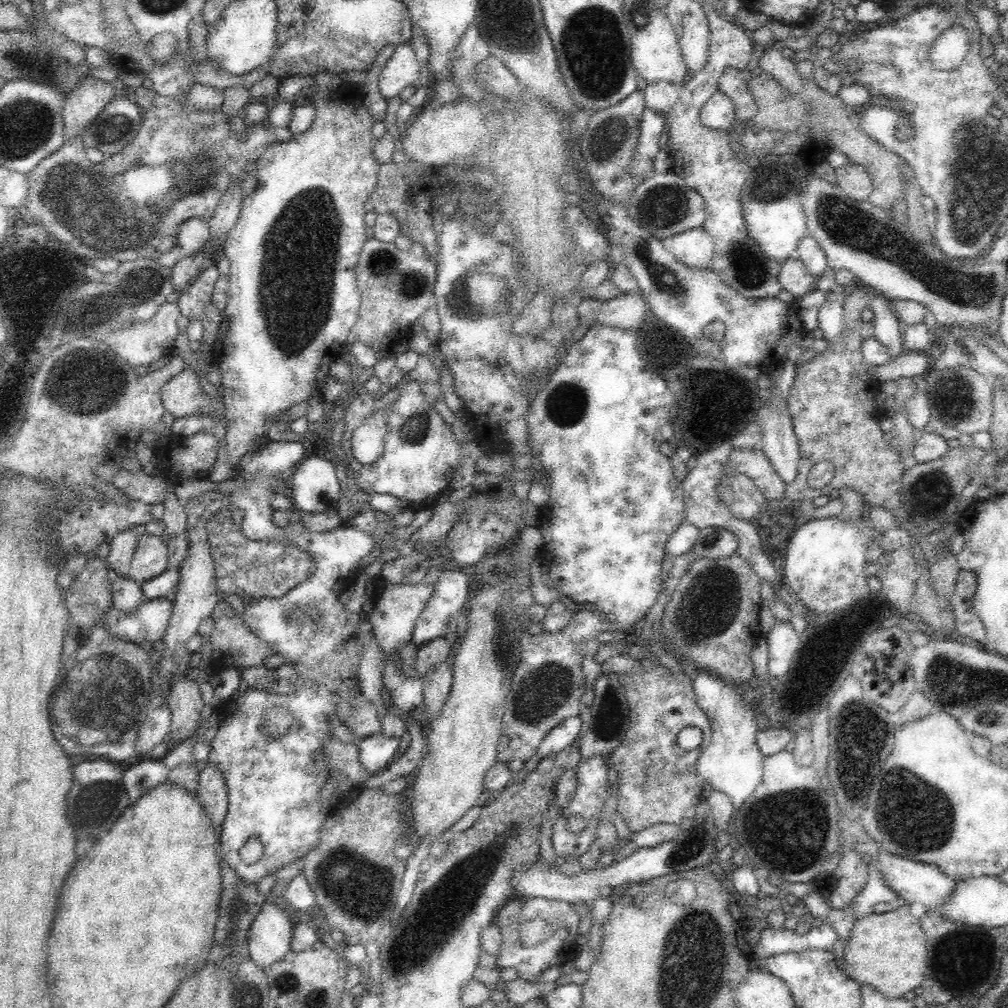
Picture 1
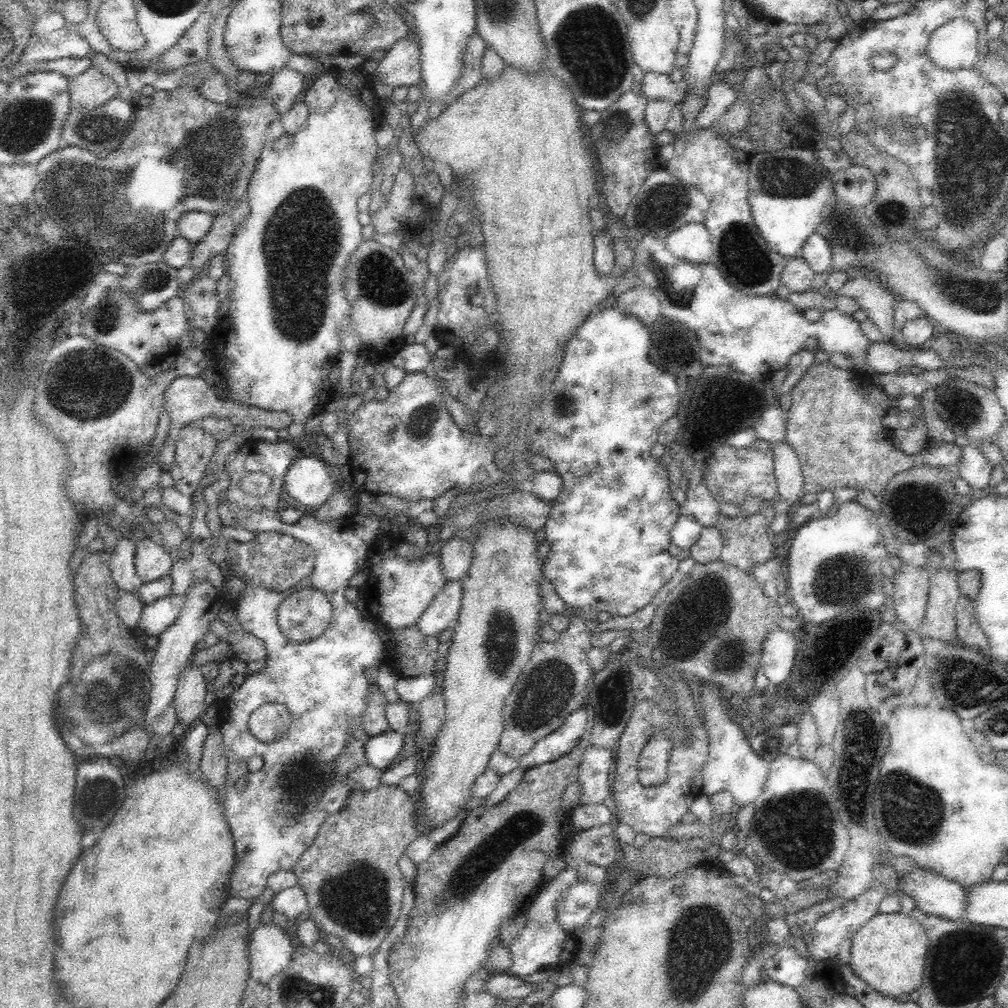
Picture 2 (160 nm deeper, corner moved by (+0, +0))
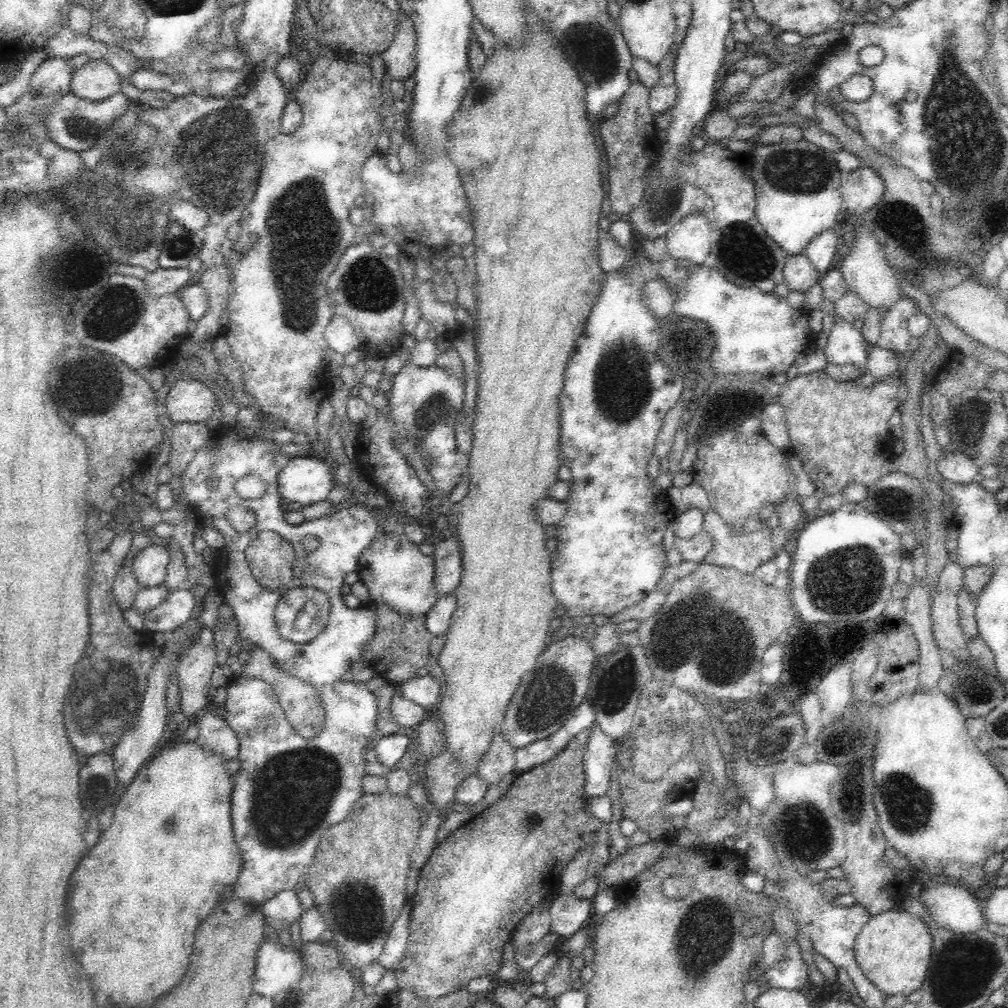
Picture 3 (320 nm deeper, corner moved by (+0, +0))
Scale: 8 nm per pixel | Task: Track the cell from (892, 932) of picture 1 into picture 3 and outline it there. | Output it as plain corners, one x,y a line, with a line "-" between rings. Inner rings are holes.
894,908
880,912
876,916
871,916
867,920
867,923
860,929
853,947
858,966
860,966
864,975
868,977
868,980
876,985
876,988
880,989
880,991
889,997
895,994
908,996
910,993
918,990
924,982
931,958
932,936
927,924
920,917

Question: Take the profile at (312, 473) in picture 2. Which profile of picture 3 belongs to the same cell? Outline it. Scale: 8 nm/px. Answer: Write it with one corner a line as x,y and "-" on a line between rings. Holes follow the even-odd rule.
308,455
290,456
277,478
282,498
298,508
328,499
334,485
334,474
323,457

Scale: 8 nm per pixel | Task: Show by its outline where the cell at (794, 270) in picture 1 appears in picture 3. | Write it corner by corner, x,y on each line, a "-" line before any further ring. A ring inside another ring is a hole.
802,253
787,258
783,269
783,282
790,291
806,292
820,281
820,277
810,260

